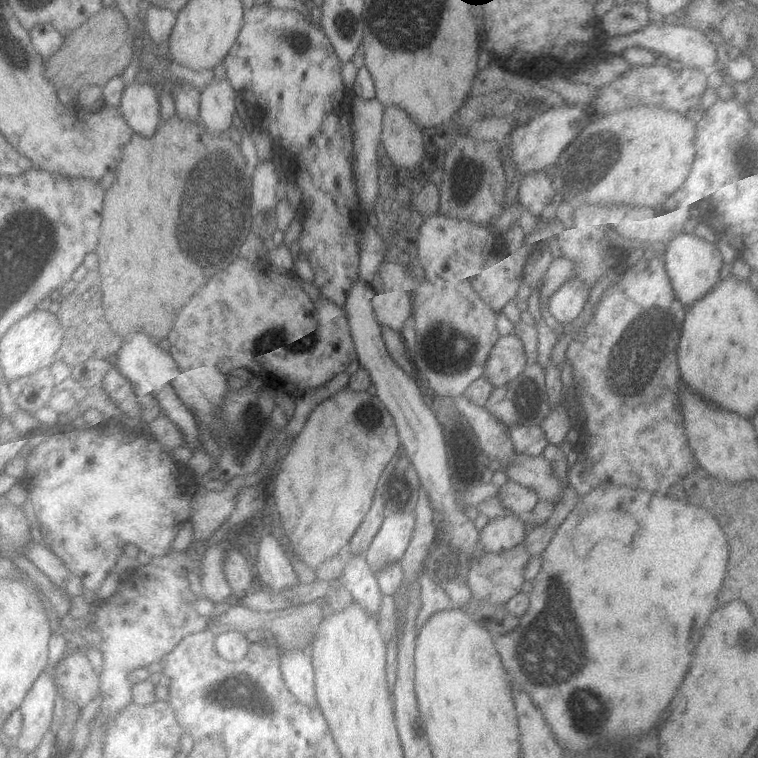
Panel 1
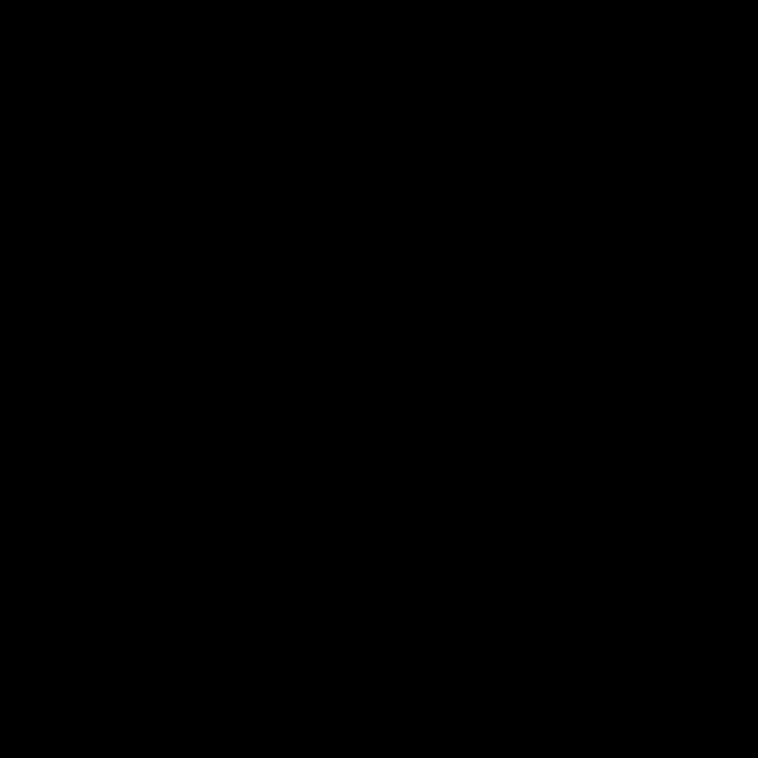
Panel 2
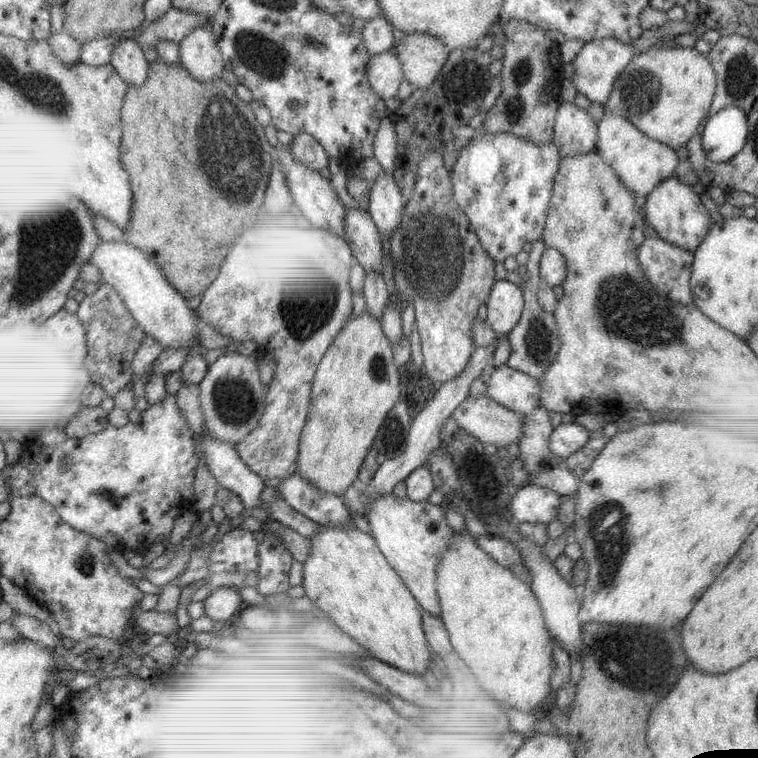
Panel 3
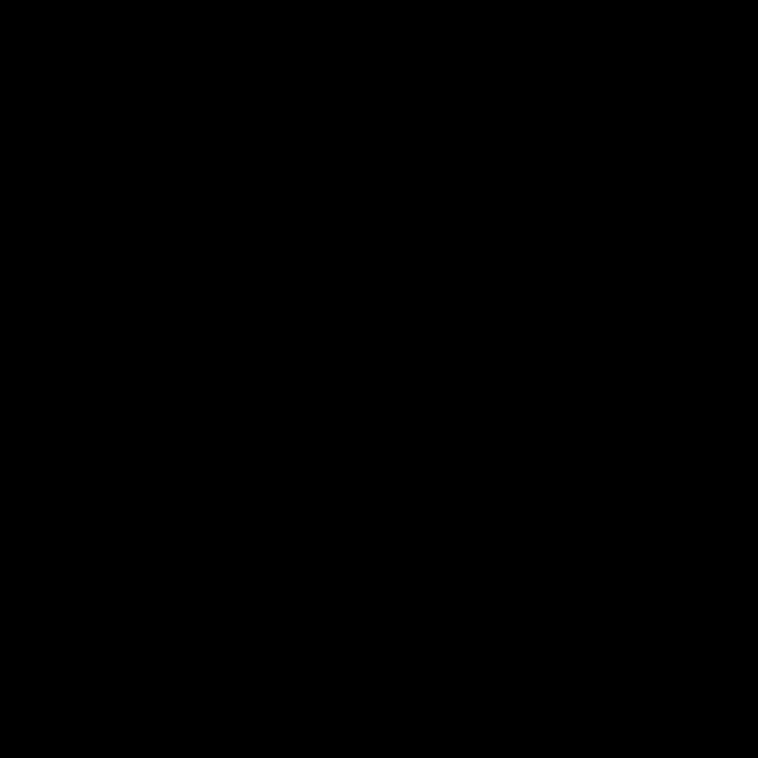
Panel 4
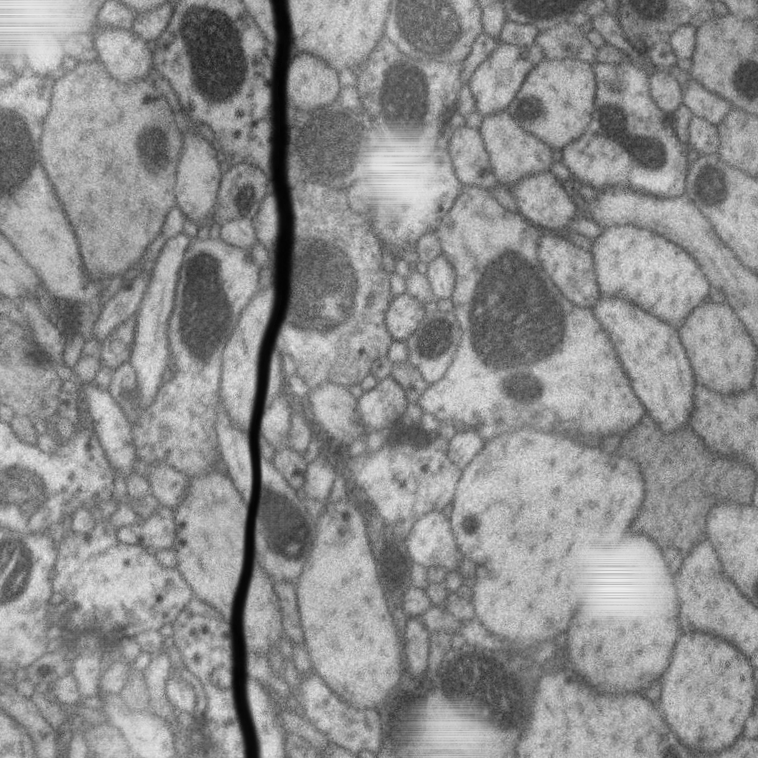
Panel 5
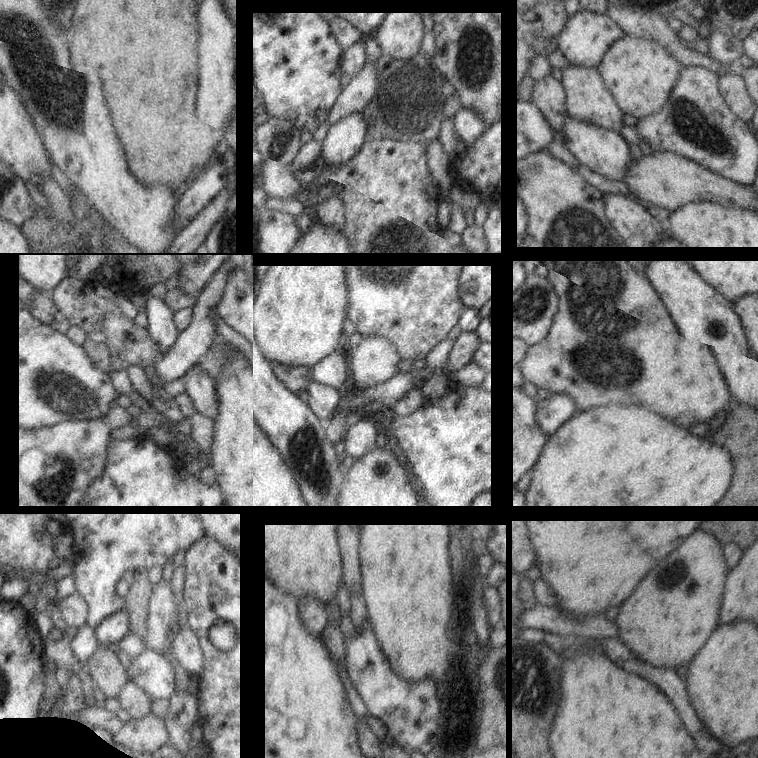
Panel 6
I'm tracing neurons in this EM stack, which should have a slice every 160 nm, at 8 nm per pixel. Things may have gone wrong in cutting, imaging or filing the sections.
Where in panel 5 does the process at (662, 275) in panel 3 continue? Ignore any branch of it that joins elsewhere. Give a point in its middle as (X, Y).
(571, 269)

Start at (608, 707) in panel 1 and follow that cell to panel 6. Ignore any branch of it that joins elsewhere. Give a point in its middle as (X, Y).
(620, 488)

